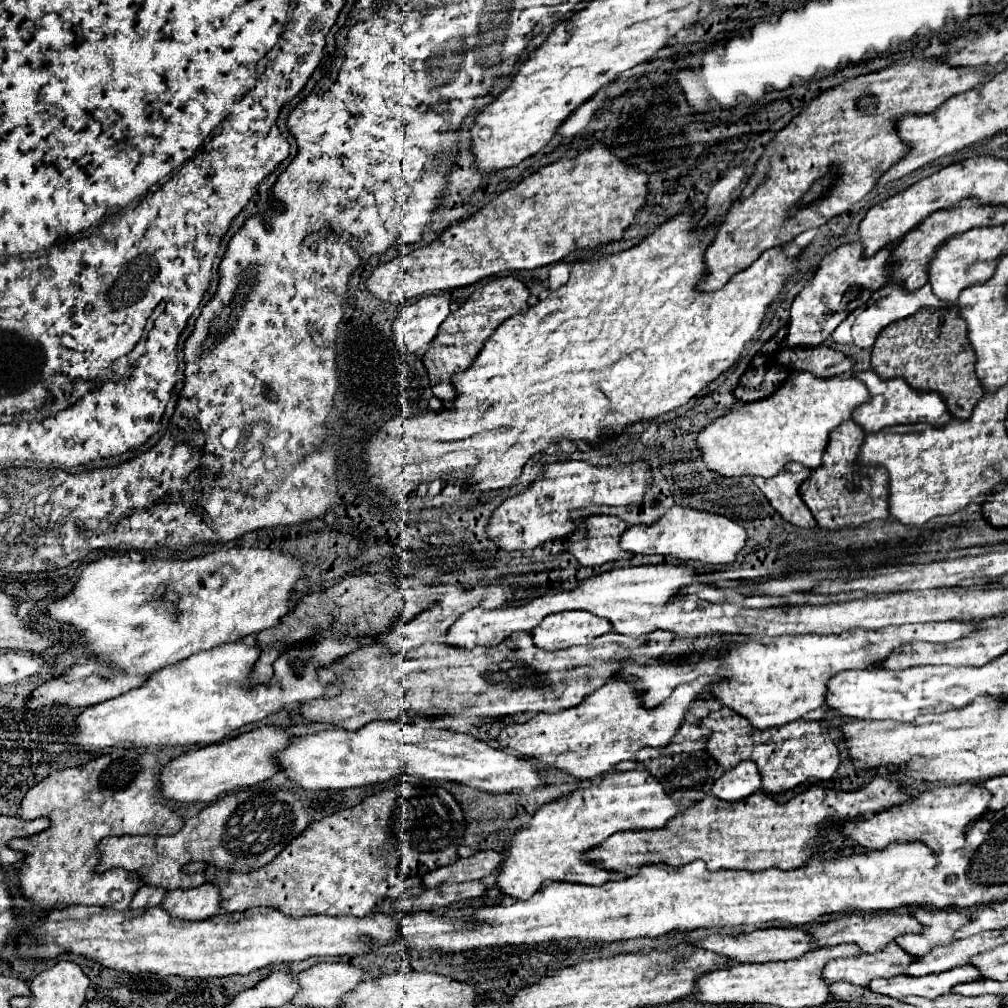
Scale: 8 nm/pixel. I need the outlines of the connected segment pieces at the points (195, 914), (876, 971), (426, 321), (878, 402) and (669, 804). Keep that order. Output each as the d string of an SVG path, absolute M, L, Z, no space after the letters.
M202 884L192 890L172 890L164 896L160 908L180 920L206 920L220 912L220 894L212 884Z
M890 942L874 954L858 954L850 958L830 960L822 970L822 978L826 982L844 980L850 984L866 986L868 980L872 978L878 976L888 978L888 976L902 974L910 962L912 956L908 956L902 948L898 948L896 942Z
M424 296L404 308L392 330L396 342L410 354L422 352L438 334L440 324L450 314L450 300L444 296Z
M852 372L858 380L864 382L868 388L870 398L860 404L854 412L852 418L866 430L866 432L880 432L886 426L896 426L896 424L916 424L916 422L928 422L928 424L946 424L950 420L948 408L944 400L938 394L928 394L928 392L916 392L912 390L902 378L892 378L884 380L876 376L874 372Z
M646 770L610 772L600 784L590 784L544 804L530 822L504 844L506 860L500 864L496 888L516 900L528 900L544 880L600 886L610 872L598 870L584 860L588 848L602 844L618 830L662 828L678 812L678 802L664 794L662 784Z

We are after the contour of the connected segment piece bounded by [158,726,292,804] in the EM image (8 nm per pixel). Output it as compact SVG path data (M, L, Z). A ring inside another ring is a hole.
M262 726L252 732L240 734L236 738L228 738L214 746L204 746L198 750L190 750L174 760L170 760L158 774L160 792L166 800L174 802L214 802L220 794L232 792L238 788L246 788L258 782L268 780L276 772L280 772L274 754L288 746L292 736L278 726Z

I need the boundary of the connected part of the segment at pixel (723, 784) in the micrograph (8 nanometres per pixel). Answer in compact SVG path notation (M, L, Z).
M750 760L738 764L736 768L732 768L732 772L724 772L724 776L720 776L720 780L716 780L716 784L712 786L712 794L726 802L744 800L760 790L762 790L762 780L756 764L752 764Z

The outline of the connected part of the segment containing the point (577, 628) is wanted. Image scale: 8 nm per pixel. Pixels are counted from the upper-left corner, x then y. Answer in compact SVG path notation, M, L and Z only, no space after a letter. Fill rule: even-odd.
M560 612L542 620L540 628L532 630L532 638L538 648L554 652L576 644L590 644L596 636L608 634L610 630L612 624L608 620L600 620L590 612Z

